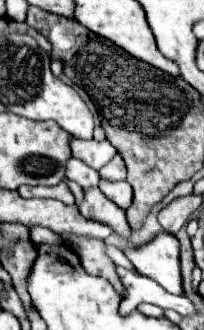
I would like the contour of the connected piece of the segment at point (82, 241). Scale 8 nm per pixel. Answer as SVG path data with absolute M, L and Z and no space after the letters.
M68 233L60 236L64 241L70 241L80 248L80 261L88 274L110 279L110 283L118 291L122 291L122 295L126 295L122 283L118 281L118 275L114 271L114 263L110 261L110 257L104 251L104 241Z

